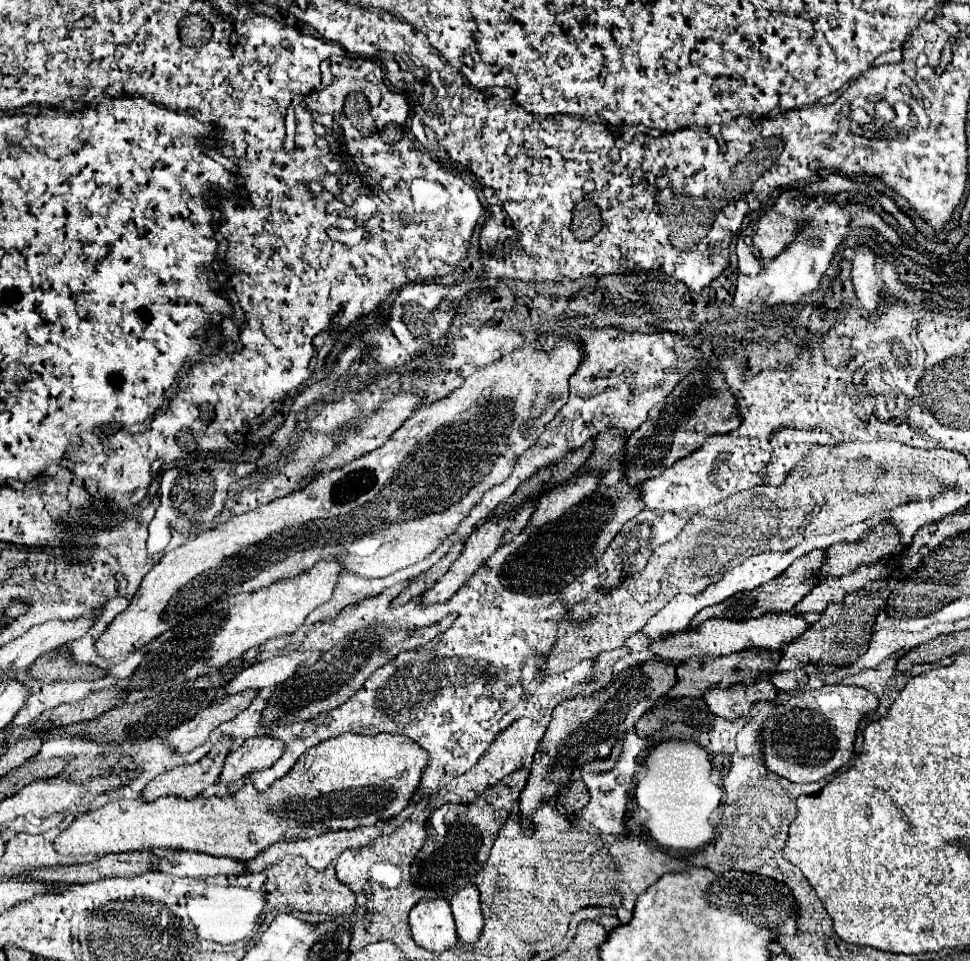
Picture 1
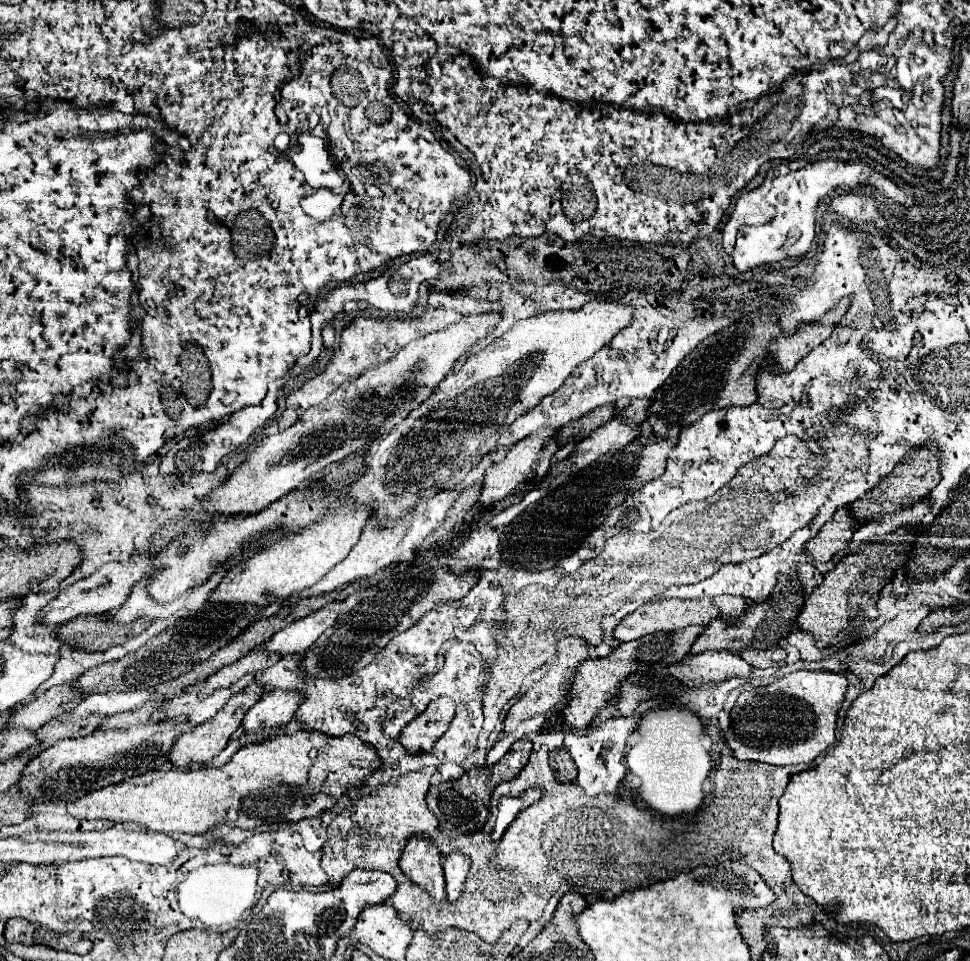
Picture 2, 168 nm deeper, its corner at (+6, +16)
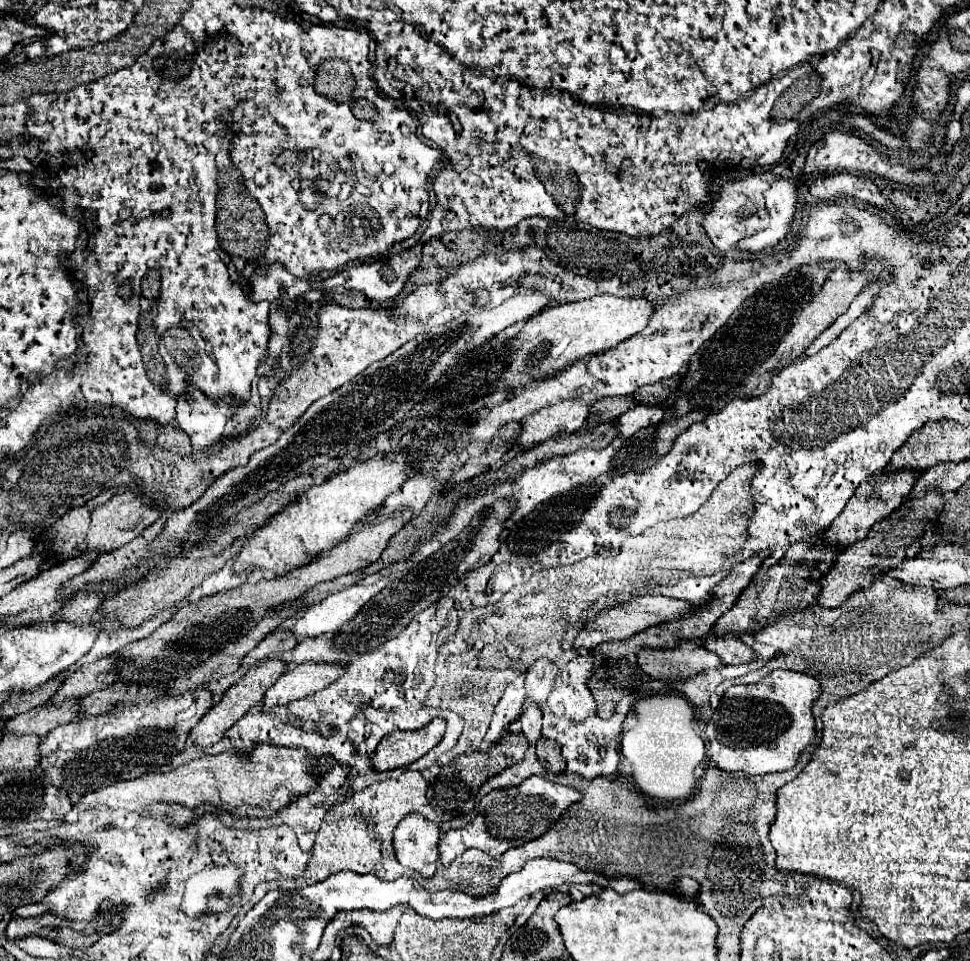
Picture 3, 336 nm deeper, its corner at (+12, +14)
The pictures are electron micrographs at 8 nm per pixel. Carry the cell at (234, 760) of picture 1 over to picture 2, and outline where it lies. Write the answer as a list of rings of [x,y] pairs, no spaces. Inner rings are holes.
[[[269,690],[243,718],[245,732],[285,726],[303,700],[305,694],[299,690]]]

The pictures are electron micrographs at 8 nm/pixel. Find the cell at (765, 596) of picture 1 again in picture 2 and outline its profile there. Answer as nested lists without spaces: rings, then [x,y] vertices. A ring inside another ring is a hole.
[[[849,506],[837,508],[833,520],[827,522],[821,532],[807,544],[811,564],[821,574],[827,574],[831,568],[835,568],[835,564],[847,554],[847,544],[859,526],[859,520],[849,516]]]

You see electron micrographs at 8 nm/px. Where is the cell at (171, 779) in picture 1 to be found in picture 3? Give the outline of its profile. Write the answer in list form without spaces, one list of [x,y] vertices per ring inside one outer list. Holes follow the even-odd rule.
[[[269,660],[269,662],[265,662],[265,664],[259,664],[257,668],[249,668],[249,672],[247,672],[237,684],[233,684],[233,686],[223,694],[223,698],[191,728],[189,740],[193,740],[193,744],[195,744],[197,748],[201,748],[201,750],[203,750],[203,748],[209,748],[209,746],[213,746],[213,744],[217,744],[217,742],[221,742],[223,736],[225,736],[225,732],[227,732],[243,714],[247,714],[247,710],[249,710],[253,704],[259,704],[259,702],[261,702],[265,690],[267,690],[269,686],[273,686],[273,682],[283,674],[283,670],[285,670],[285,664],[279,662],[279,660]]]

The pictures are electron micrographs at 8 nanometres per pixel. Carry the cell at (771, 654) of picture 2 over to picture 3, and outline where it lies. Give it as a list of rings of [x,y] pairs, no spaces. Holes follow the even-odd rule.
[[[709,634],[705,644],[703,644],[707,650],[715,652],[725,664],[749,664],[753,660],[757,660],[757,652],[747,646],[743,640],[735,638],[735,636],[713,636]]]

